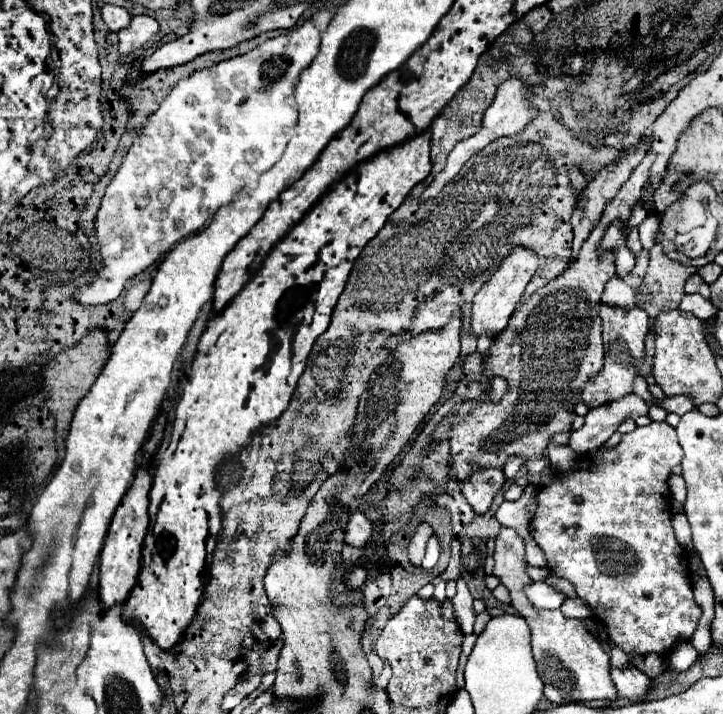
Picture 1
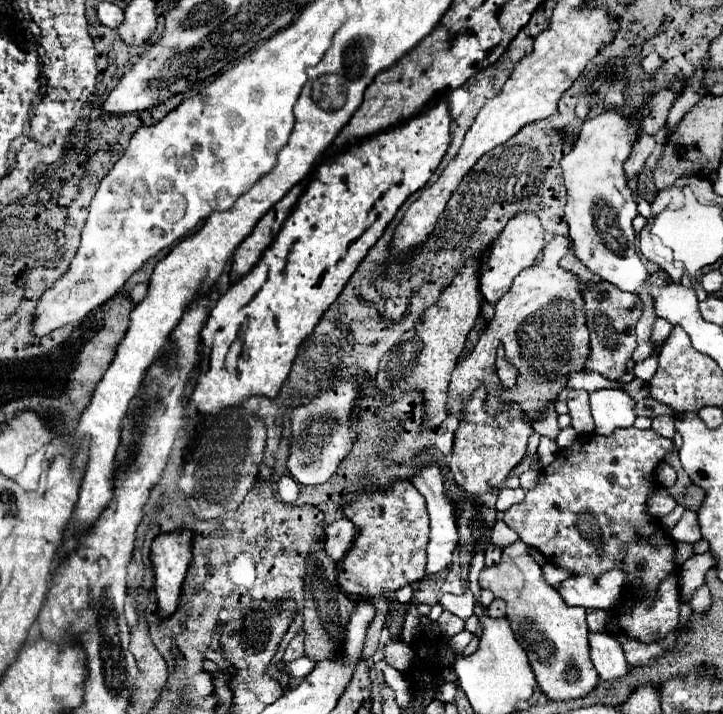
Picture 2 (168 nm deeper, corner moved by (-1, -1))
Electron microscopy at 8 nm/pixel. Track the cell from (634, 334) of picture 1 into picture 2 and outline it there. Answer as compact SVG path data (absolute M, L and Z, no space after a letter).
M610 282L590 284L582 298L590 330L590 358L586 360L586 370L598 372L608 380L618 380L626 372L626 362L636 348L634 326L642 314L642 300L636 294L618 290Z

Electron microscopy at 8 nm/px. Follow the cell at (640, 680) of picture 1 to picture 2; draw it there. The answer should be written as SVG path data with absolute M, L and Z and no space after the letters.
M590 632L588 644L590 644L592 664L596 666L598 676L602 680L616 680L616 678L622 678L628 674L630 666L624 658L624 650L614 634Z

